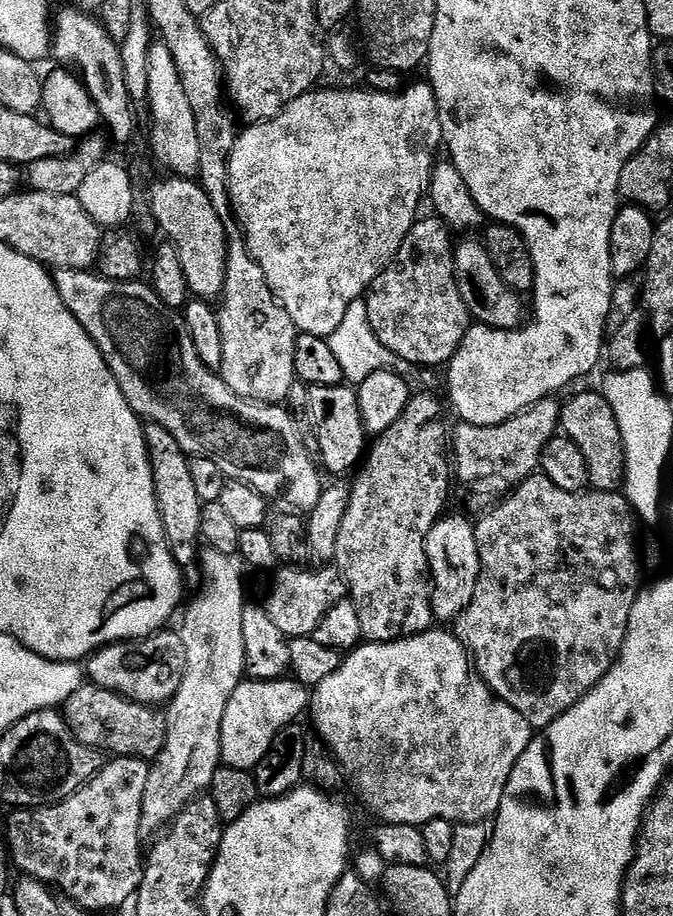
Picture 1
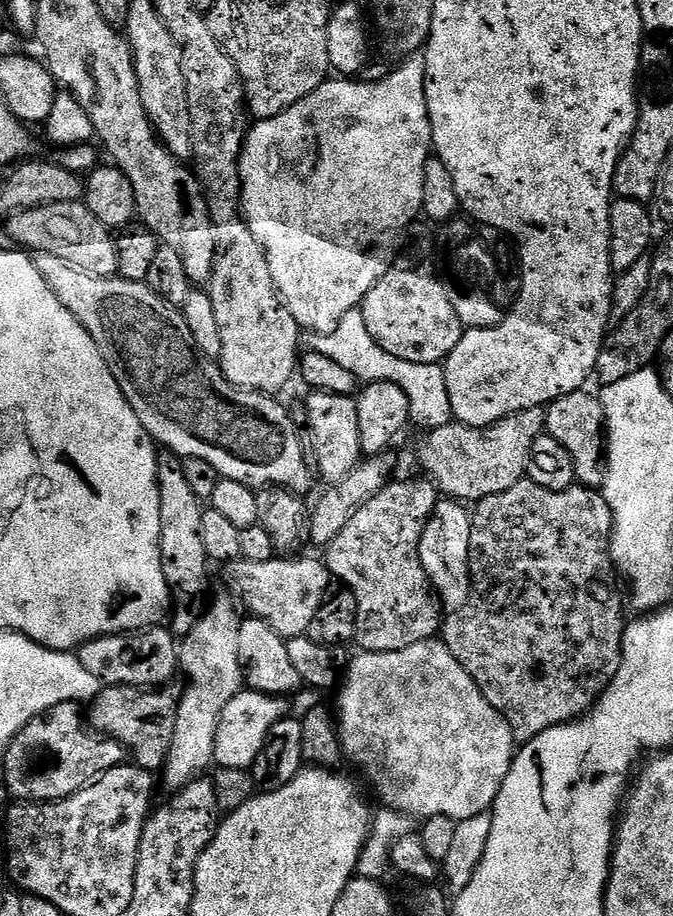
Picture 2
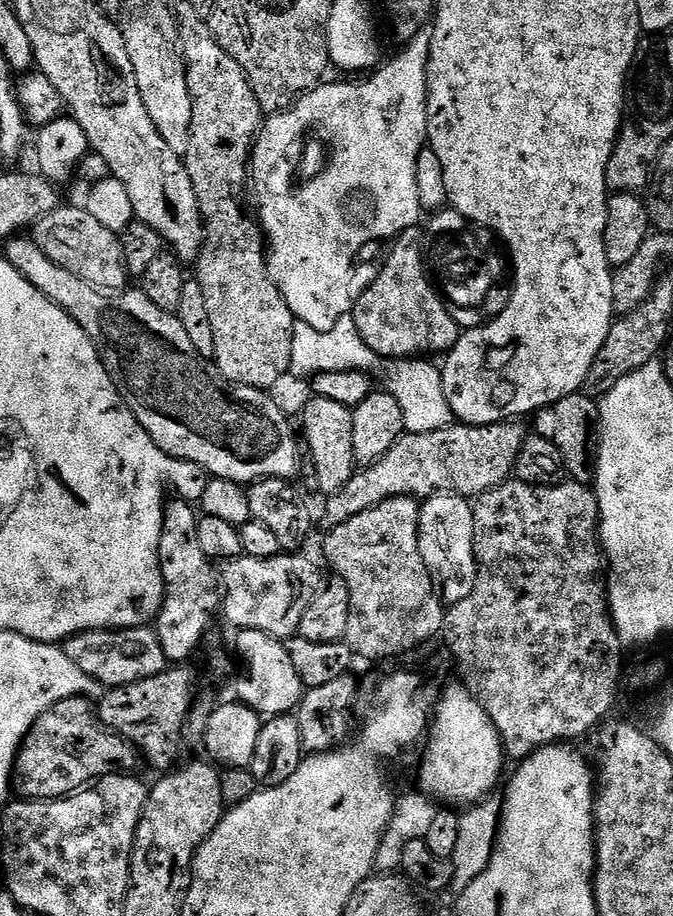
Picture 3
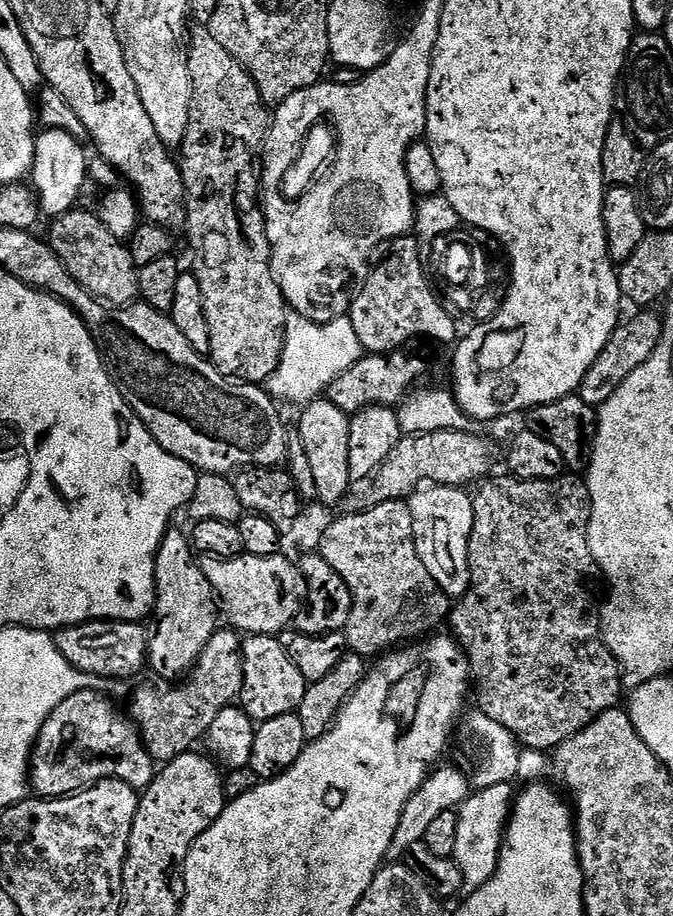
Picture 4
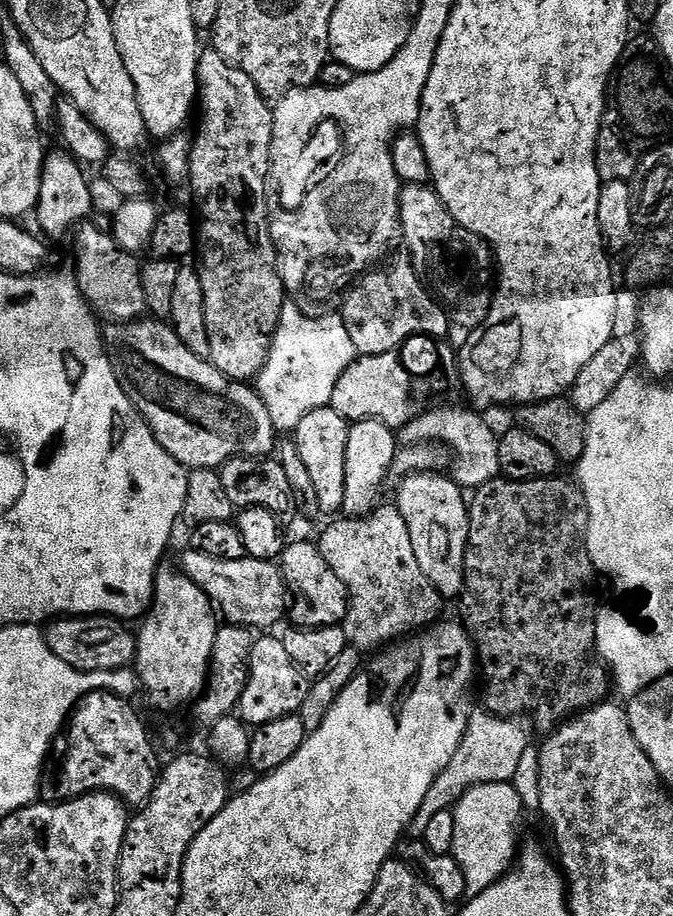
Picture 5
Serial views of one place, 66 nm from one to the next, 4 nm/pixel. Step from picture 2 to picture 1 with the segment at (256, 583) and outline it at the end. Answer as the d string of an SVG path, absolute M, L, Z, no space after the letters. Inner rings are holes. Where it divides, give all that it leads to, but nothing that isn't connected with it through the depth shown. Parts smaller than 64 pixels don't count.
M284 566L275 573L277 576L272 580L272 593L268 596L266 607L284 636L291 638L313 635L318 622L326 618L326 610L330 610L330 606L342 602L349 595L348 584L339 568L320 567L324 568L316 568L313 572L303 572L305 569L300 566Z

